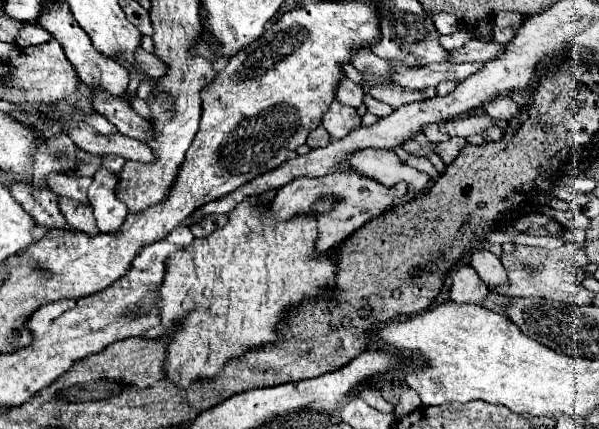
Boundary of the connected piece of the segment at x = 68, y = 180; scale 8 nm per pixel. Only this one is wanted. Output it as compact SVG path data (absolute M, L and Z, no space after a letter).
M50 173L46 177L46 183L60 197L70 197L70 199L78 199L80 203L88 203L86 193L92 183L92 177L68 177L62 173Z

